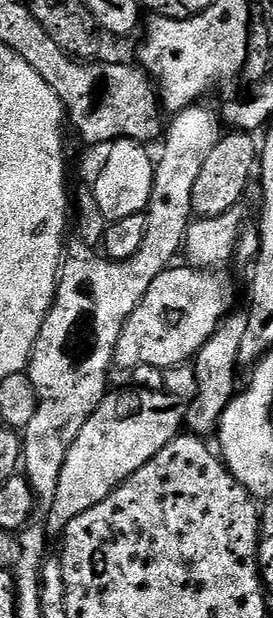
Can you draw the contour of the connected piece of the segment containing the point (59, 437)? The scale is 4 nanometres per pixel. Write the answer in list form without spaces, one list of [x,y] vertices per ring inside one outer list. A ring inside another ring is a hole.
[[[193,106],[177,113],[167,125],[166,135],[162,140],[164,149],[161,150],[160,156],[158,152],[156,185],[152,191],[152,200],[146,209],[148,233],[138,254],[134,254],[134,258],[129,260],[110,260],[95,247],[83,242],[67,245],[60,285],[56,288],[56,301],[44,320],[44,326],[36,340],[36,351],[32,353],[30,361],[30,377],[38,395],[38,407],[22,432],[22,472],[41,501],[55,501],[62,488],[60,475],[68,458],[68,451],[82,434],[88,419],[100,409],[104,397],[109,395],[108,371],[114,368],[116,347],[126,322],[134,314],[134,310],[138,310],[142,298],[146,298],[154,278],[173,267],[175,260],[172,259],[179,252],[181,255],[185,247],[188,228],[194,222],[194,186],[198,183],[198,174],[202,174],[206,158],[210,158],[210,153],[214,151],[214,146],[218,146],[222,135],[221,117],[215,111],[212,113],[204,107]]]

